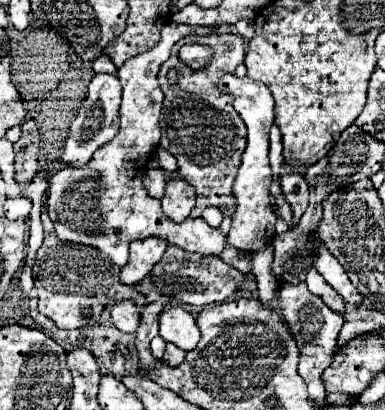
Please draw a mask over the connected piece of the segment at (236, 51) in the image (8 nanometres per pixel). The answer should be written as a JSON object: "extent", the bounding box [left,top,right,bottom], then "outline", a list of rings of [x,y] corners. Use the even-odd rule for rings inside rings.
{"extent":[159,34,246,218],"outline":[[[213,34],[213,36],[185,36],[181,38],[169,56],[169,60],[161,66],[159,84],[165,92],[165,102],[161,110],[159,126],[163,130],[161,148],[169,150],[179,164],[179,176],[195,188],[197,204],[191,212],[191,218],[199,218],[207,206],[227,204],[231,196],[231,182],[235,178],[235,170],[239,168],[243,150],[245,150],[245,124],[231,106],[231,96],[223,94],[217,84],[219,78],[226,73],[233,73],[243,62],[246,55],[244,40],[237,34]],[[185,44],[205,44],[215,50],[211,64],[205,70],[191,72],[183,62],[177,60],[177,50]],[[177,70],[181,74],[179,82],[171,84],[167,80],[167,72]]]}

